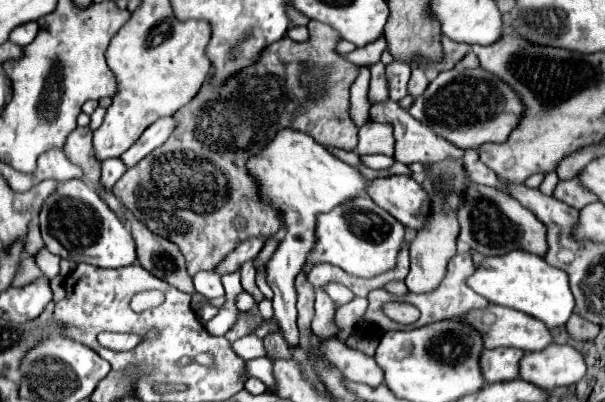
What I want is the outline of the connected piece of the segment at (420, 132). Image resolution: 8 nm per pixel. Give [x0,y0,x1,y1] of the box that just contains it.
[370,100,464,166]

